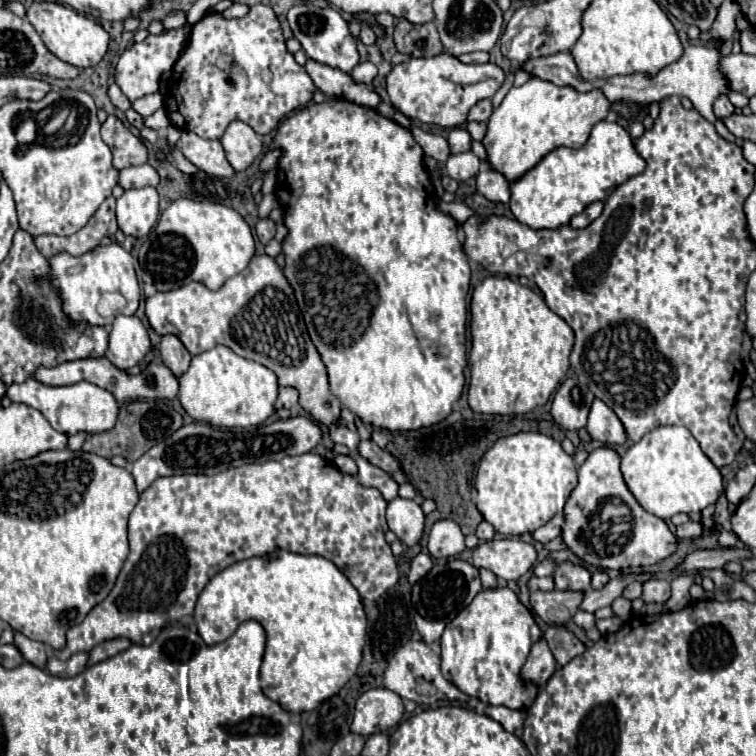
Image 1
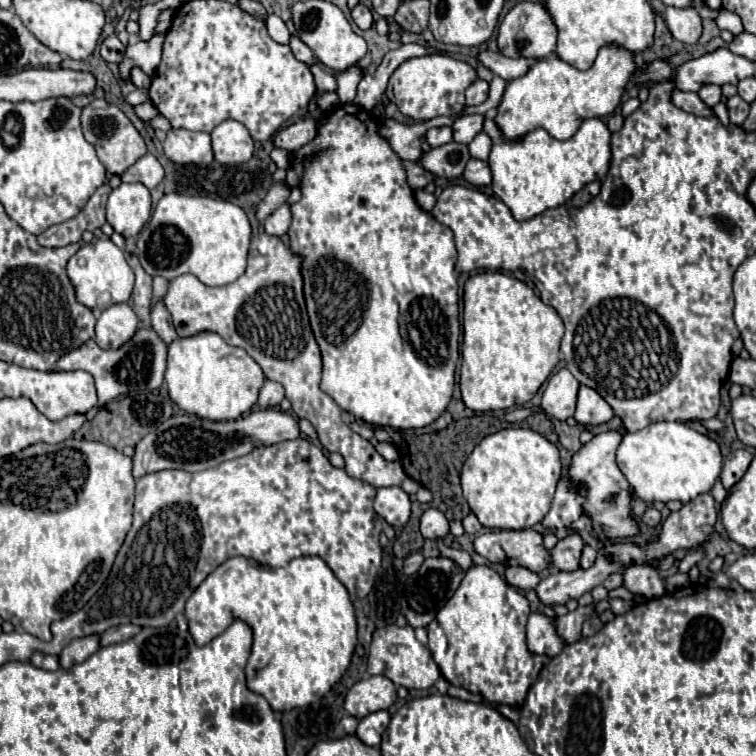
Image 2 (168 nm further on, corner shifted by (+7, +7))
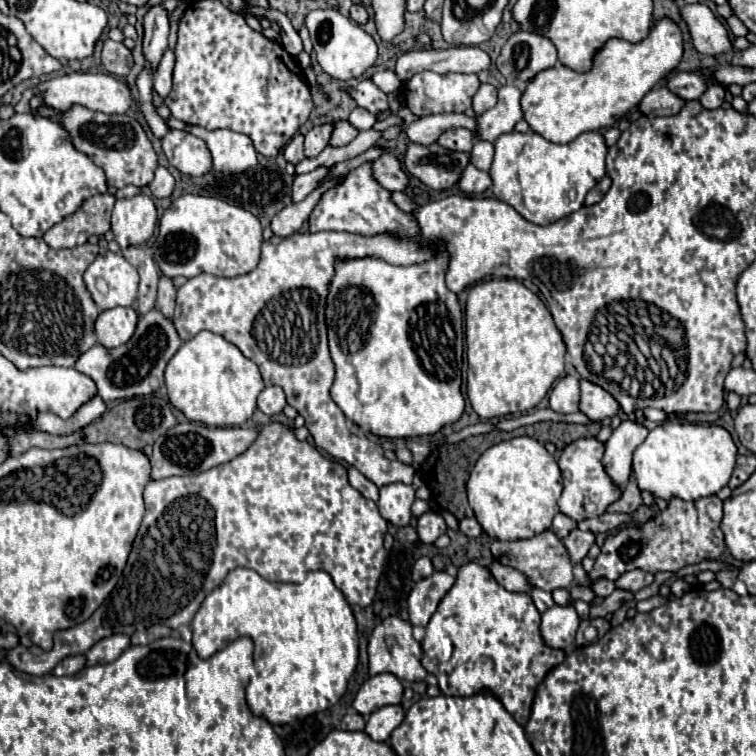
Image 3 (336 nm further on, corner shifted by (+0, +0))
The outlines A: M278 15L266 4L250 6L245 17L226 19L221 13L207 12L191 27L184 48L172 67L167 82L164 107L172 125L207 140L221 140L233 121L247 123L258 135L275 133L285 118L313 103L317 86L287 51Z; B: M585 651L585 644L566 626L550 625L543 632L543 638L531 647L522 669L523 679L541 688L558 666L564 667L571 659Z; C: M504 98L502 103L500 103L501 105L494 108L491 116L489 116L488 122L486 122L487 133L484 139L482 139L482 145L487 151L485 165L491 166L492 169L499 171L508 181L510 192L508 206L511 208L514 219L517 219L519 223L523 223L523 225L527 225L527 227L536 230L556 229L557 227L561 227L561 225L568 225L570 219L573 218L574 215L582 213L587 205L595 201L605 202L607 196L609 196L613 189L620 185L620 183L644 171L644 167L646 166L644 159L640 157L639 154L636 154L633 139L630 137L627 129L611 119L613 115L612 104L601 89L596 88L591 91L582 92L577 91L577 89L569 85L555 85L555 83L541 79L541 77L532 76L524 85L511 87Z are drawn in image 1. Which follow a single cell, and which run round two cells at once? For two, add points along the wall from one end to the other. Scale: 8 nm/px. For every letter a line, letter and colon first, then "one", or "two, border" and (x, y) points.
A: one
B: two, border (544, 637), (550, 651), (558, 665)
C: two, border (610, 119), (601, 119), (579, 148), (556, 146), (523, 174), (508, 181)

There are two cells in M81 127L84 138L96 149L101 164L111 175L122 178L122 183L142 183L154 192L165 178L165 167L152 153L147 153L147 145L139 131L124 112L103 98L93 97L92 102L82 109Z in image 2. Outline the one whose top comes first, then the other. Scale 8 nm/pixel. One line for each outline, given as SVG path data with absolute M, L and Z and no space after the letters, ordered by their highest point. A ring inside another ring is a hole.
M93 97L92 102L82 109L81 127L84 138L96 149L101 164L111 175L120 176L139 158L147 154L145 140L133 126L132 121L118 106L106 102L103 98Z
M147 153L127 168L120 175L120 178L122 178L122 183L142 183L145 188L149 188L151 192L154 192L154 186L158 188L163 178L165 178L165 167L163 167L162 161L158 161L156 156Z

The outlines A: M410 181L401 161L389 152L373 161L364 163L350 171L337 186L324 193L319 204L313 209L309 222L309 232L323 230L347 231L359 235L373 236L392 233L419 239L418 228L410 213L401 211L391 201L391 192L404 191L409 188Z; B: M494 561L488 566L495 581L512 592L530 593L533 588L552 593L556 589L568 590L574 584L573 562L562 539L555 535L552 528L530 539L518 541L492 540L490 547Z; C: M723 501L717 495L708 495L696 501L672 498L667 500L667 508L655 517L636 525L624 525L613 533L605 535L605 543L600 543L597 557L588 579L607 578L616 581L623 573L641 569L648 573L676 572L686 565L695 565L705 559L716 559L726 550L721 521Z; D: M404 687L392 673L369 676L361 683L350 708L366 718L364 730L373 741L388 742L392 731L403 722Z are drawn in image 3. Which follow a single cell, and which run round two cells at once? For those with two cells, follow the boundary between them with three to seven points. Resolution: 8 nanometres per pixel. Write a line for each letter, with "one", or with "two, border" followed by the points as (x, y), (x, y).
A: two, border (370, 162), (373, 177), (390, 192)
B: two, border (494, 560), (518, 569), (532, 588)
C: one
D: two, border (402, 704), (381, 706), (374, 710), (367, 718)

